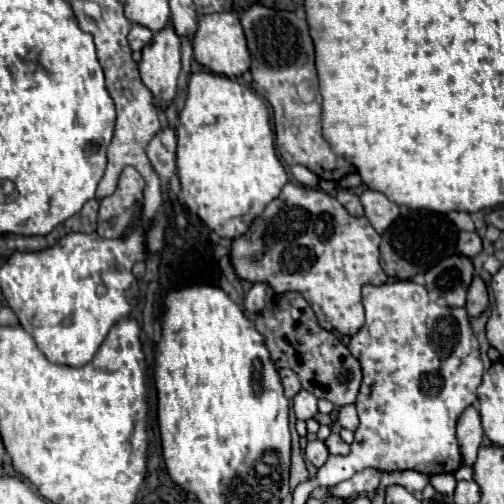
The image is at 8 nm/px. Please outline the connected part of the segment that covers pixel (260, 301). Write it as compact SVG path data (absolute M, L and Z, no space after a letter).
M255 282L253 288L247 292L245 296L245 310L249 312L259 312L265 302L273 298L273 288L269 284L263 284L263 282Z

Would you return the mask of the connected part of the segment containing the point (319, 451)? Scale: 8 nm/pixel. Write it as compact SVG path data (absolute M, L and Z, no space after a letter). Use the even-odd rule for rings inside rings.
M315 440L315 442L309 442L309 444L307 444L305 456L307 456L307 460L311 460L311 464L313 464L315 468L321 468L321 466L327 462L327 458L329 458L329 450L327 450L325 442Z

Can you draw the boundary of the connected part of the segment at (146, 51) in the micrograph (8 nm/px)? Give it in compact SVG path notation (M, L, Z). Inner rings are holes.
M167 24L143 48L139 62L141 82L149 88L157 108L167 108L177 94L177 78L181 72L181 40L173 26Z

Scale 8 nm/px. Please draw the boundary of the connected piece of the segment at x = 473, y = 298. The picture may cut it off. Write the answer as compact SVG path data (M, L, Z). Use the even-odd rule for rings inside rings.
M473 276L473 282L471 282L471 288L467 290L467 304L465 304L465 310L469 316L479 316L489 304L489 298L487 298L487 288L485 288L485 282L481 280L481 276Z

